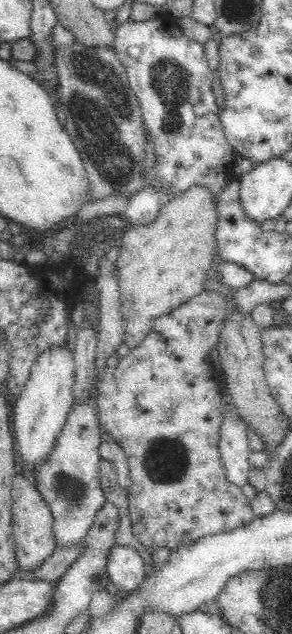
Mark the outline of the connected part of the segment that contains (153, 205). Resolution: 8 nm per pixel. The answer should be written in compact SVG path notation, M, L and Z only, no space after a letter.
M152 184L145 185L129 198L123 218L132 224L147 224L158 215L162 201L162 193L159 193Z

